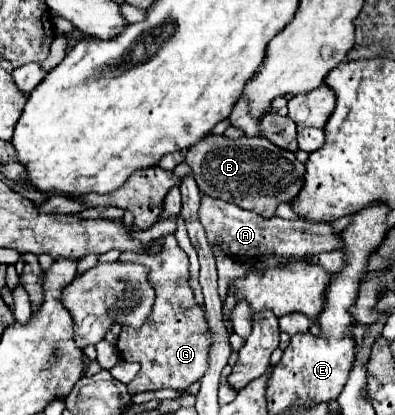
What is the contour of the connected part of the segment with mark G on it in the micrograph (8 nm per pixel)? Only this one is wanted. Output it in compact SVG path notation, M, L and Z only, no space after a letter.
M175 235L163 237L165 245L161 253L121 253L121 261L141 263L149 267L149 283L155 289L155 303L147 323L135 331L133 327L123 327L117 339L117 349L121 359L137 361L141 365L137 377L127 385L131 395L143 391L155 391L161 387L185 389L195 383L207 371L207 359L213 345L211 331L205 323L203 309L193 299L193 289L189 285L189 259L187 253L177 245Z

